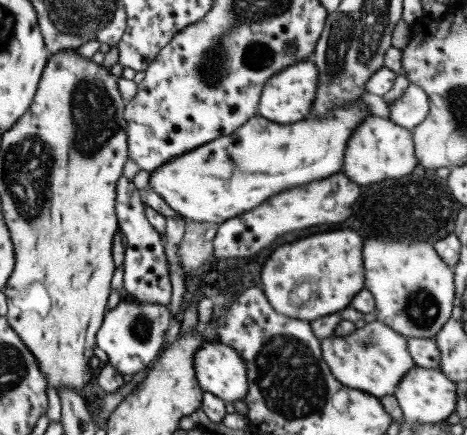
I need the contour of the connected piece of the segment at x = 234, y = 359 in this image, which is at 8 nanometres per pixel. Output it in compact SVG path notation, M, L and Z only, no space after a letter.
M205 340L204 344L194 355L194 368L196 380L203 392L210 392L221 400L234 403L244 400L248 393L248 377L246 363L242 360L240 353L232 347L219 342Z

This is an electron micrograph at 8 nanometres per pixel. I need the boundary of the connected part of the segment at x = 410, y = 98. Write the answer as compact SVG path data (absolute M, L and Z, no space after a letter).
M410 82L405 93L393 102L388 102L391 110L390 120L411 131L416 128L429 113L428 95L417 84Z

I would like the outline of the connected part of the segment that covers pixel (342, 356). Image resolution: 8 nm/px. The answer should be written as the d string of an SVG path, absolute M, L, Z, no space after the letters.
M378 319L346 336L329 336L321 341L321 353L332 376L347 388L375 398L394 395L402 377L415 367L408 352L408 339Z

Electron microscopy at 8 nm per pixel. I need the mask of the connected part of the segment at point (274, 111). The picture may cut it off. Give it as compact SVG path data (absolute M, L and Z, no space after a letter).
M313 58L291 64L267 80L261 92L258 114L278 124L292 124L298 121L305 121L306 116L311 112L318 83L319 70Z

